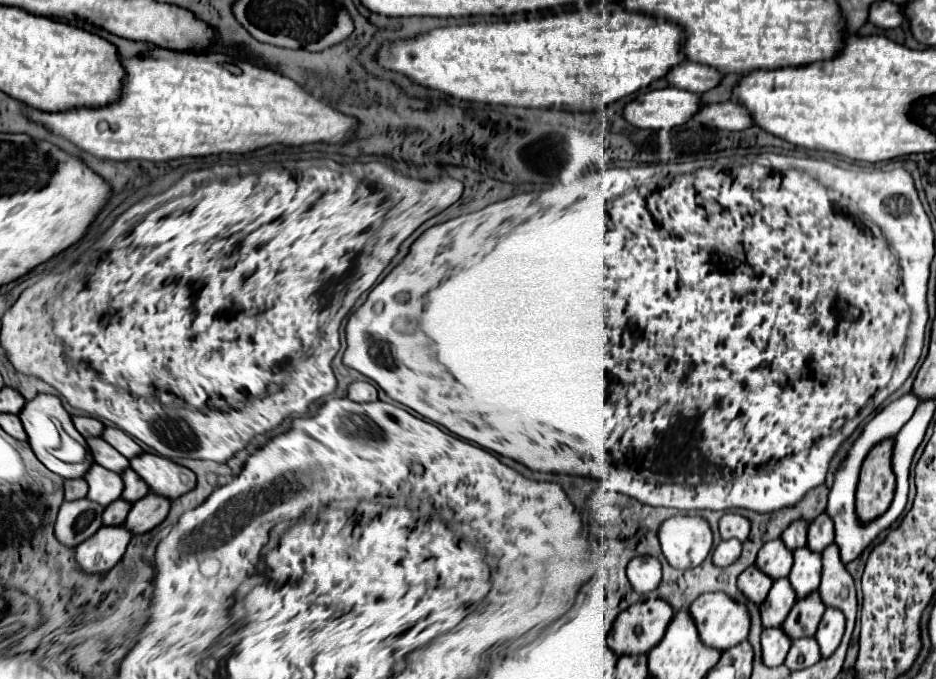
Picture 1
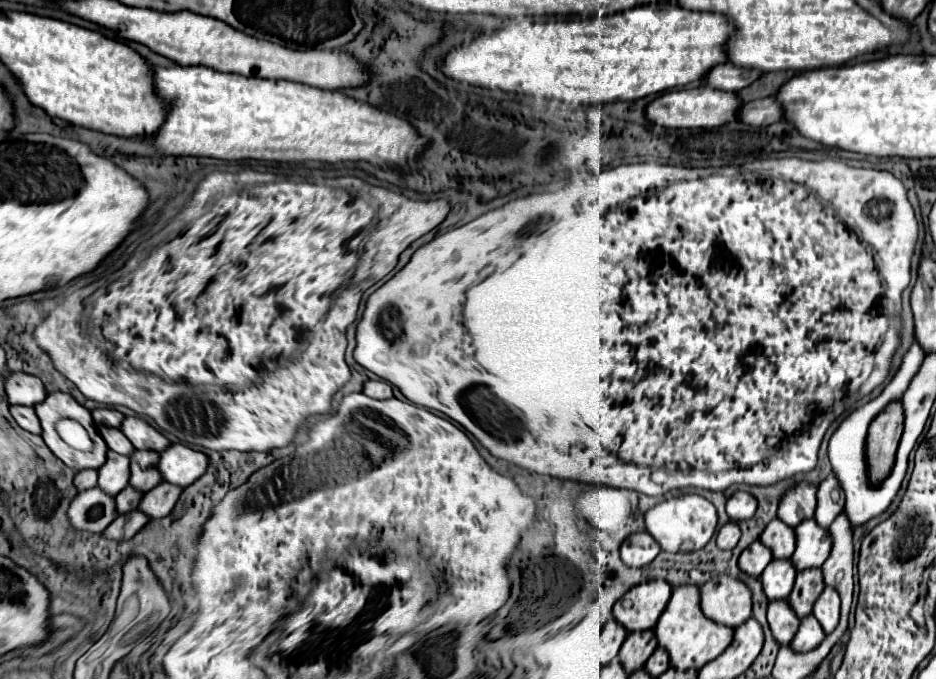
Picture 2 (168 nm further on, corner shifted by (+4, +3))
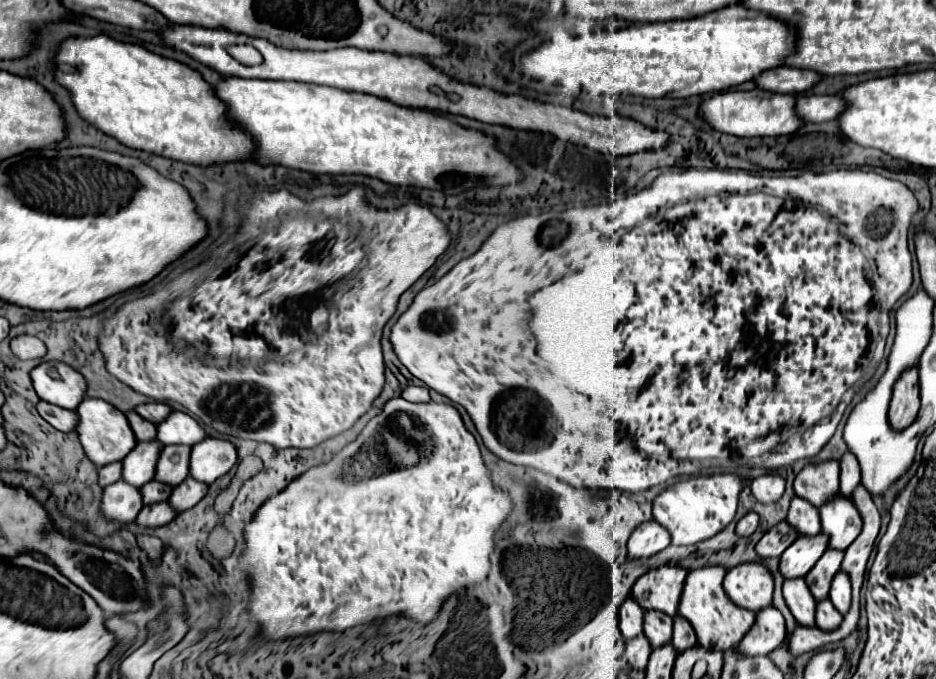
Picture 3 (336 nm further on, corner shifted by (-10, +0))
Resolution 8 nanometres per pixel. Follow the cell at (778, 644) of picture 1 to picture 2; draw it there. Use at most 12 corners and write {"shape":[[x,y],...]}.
{"shape":[[787,600],[769,604],[767,622],[779,646],[799,628]]}

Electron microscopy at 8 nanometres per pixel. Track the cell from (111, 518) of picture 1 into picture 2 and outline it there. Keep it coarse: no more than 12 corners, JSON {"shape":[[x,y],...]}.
{"shape":[[131,486],[117,494],[119,514],[127,514],[139,506],[141,492]]}

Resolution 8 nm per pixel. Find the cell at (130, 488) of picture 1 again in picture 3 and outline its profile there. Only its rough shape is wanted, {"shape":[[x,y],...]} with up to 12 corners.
{"shape":[[165,445],[157,481],[179,485],[189,475],[187,445]]}

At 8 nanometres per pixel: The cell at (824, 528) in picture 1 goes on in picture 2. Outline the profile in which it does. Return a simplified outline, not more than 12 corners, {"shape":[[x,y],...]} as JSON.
{"shape":[[831,474],[817,488],[817,526],[827,530],[845,496]]}

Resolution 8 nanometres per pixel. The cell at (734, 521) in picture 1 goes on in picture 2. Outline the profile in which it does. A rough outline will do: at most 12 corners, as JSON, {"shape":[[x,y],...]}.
{"shape":[[735,492],[727,500],[731,522],[749,520],[757,500],[749,492]]}

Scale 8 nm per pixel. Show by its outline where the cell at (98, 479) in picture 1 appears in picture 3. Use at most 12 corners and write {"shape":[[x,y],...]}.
{"shape":[[139,441],[123,459],[123,479],[143,487],[155,477],[163,443]]}

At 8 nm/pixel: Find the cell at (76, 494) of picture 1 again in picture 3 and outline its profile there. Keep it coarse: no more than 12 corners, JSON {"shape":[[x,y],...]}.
{"shape":[[121,461],[109,463],[99,469],[99,485],[121,479]]}

